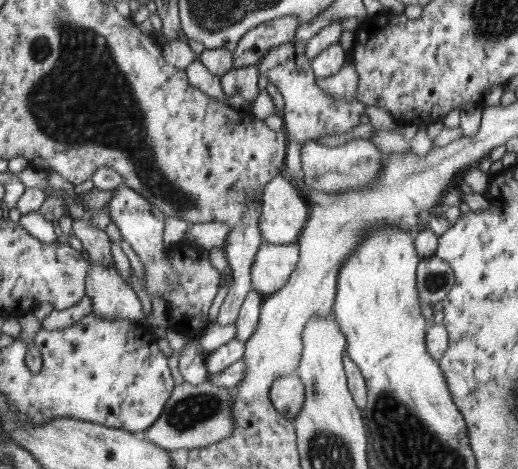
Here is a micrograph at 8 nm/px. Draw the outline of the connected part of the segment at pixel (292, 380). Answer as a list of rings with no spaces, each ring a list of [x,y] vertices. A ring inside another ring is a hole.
[[[297,374],[278,376],[271,389],[271,399],[278,413],[294,421],[294,418],[298,417],[298,412],[305,407],[305,384]]]

